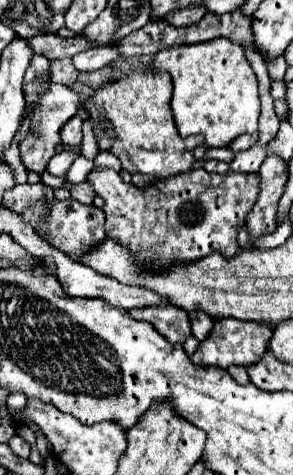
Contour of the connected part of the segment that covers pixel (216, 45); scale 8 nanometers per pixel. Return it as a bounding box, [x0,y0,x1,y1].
[151,39,257,147]

